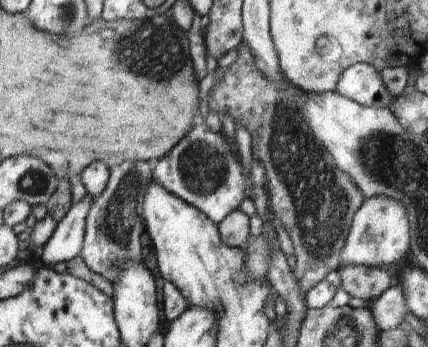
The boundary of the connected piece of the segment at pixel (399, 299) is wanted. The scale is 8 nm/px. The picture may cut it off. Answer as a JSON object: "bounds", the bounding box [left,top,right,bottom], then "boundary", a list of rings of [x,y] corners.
{"bounds":[371,285,406,331],"boundary":[[[395,285],[385,289],[371,304],[377,328],[380,331],[396,329],[404,321],[406,300],[402,286]]]}

